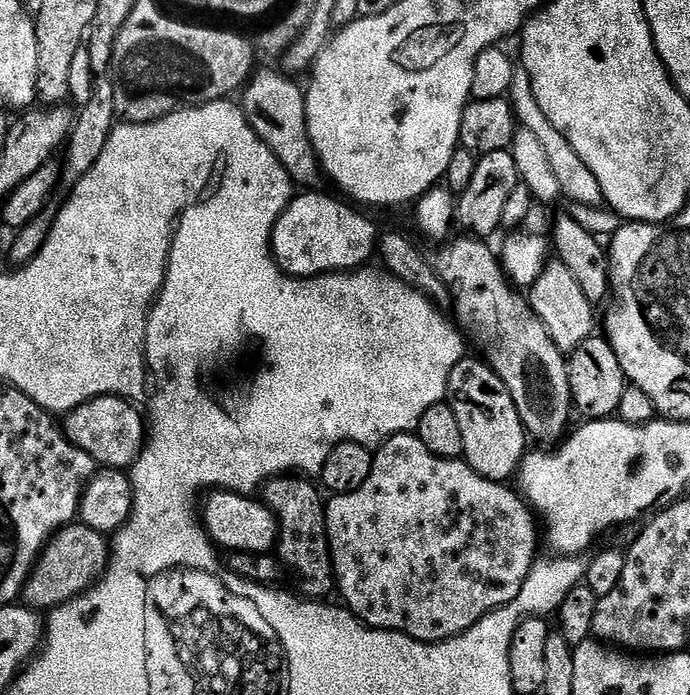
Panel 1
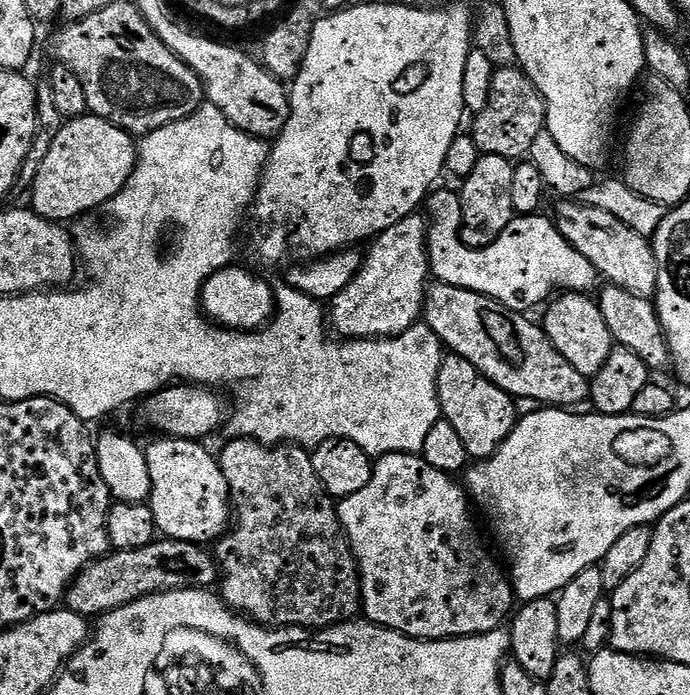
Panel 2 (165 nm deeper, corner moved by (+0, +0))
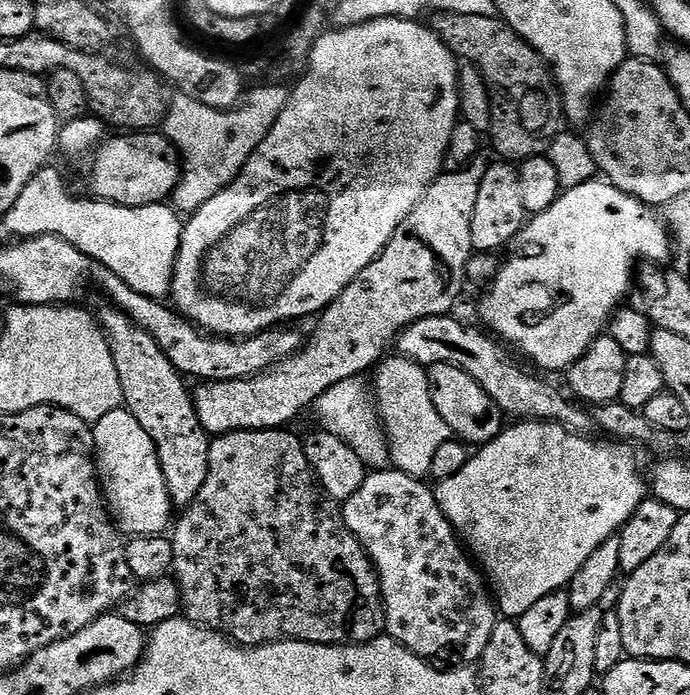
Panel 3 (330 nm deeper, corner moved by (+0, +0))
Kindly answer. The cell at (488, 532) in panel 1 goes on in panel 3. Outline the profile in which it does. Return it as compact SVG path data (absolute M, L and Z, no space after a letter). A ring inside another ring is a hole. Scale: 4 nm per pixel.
M399 470L373 471L365 475L359 490L343 501L344 520L367 550L380 576L387 635L429 662L476 662L486 650L490 634L494 634L498 608L481 569L470 559L460 537L442 514L435 491L424 484L427 483L423 479Z

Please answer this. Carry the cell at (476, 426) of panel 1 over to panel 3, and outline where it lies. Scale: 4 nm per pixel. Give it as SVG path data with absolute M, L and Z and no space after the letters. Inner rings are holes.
M433 364L427 369L430 382L430 398L434 402L434 410L442 414L442 422L446 422L449 433L457 440L463 440L469 446L483 446L492 443L492 439L502 431L502 413L496 403L462 370L453 364Z

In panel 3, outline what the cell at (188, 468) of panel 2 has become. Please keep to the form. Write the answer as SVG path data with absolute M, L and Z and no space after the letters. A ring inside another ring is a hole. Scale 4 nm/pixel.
M107 306L98 312L100 329L104 331L108 339L110 354L114 354L114 366L118 370L118 382L122 382L122 394L124 395L123 407L127 408L138 422L142 422L142 430L150 434L154 442L154 450L158 454L158 462L162 466L162 474L166 478L166 490L168 497L172 499L173 509L183 510L194 502L198 490L202 490L202 482L206 482L208 473L208 445L210 443L209 433L205 432L202 422L196 413L196 402L193 393L188 392L185 377L166 358L162 346L142 330L125 312L121 312L115 306Z

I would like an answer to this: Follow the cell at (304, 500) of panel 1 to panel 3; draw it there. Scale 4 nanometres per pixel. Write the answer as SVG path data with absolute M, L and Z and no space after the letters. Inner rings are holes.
M263 428L250 434L228 432L225 436L215 437L209 443L206 482L202 482L202 490L198 490L194 502L190 502L190 506L179 513L180 521L177 522L176 529L174 524L170 532L174 550L172 572L176 583L180 585L183 615L241 646L259 646L282 639L301 640L307 644L365 644L377 640L385 631L380 576L376 573L376 567L373 566L367 550L361 546L359 538L348 529L341 505L320 487L320 481L316 479L304 453L301 437L287 432L282 434L278 428Z

